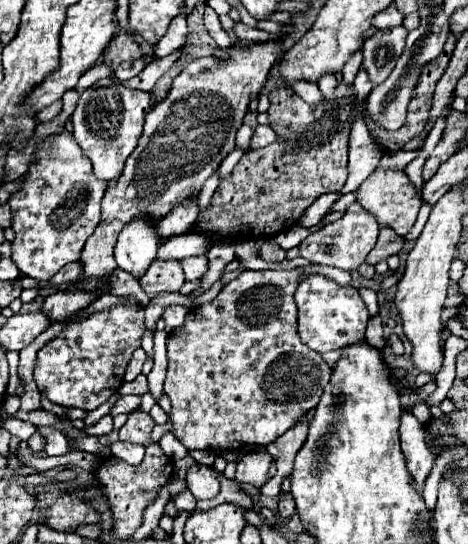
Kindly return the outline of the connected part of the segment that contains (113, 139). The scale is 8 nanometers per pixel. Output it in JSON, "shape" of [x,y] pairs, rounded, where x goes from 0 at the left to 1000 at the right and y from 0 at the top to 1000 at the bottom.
{"shape":[[[218,143],[201,158],[184,162],[171,173],[167,195],[154,210],[158,254],[175,268],[179,283],[201,305],[201,320],[214,331],[244,331],[256,324],[265,294],[291,272],[291,261],[303,246],[308,210],[321,199],[321,173],[303,165],[282,165],[252,154],[244,143]]]}

